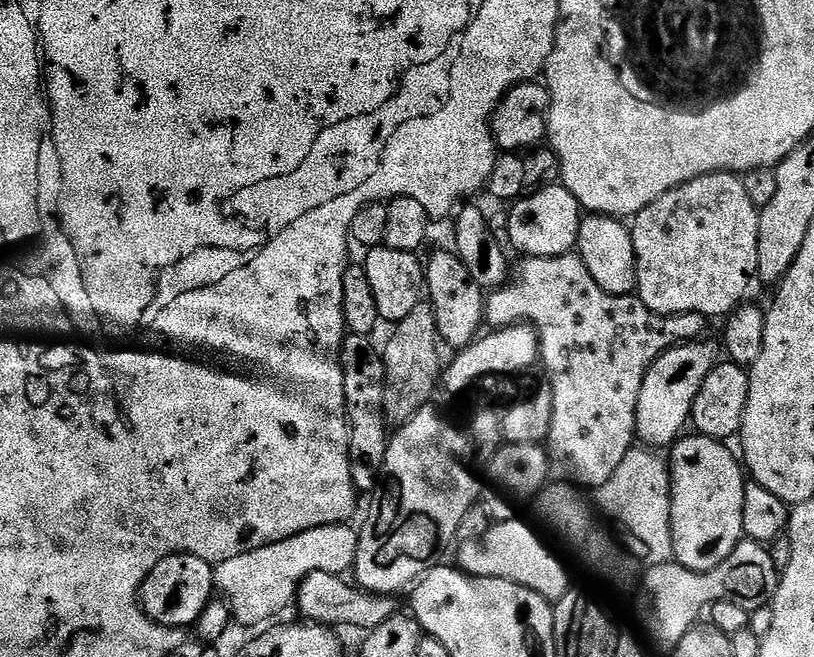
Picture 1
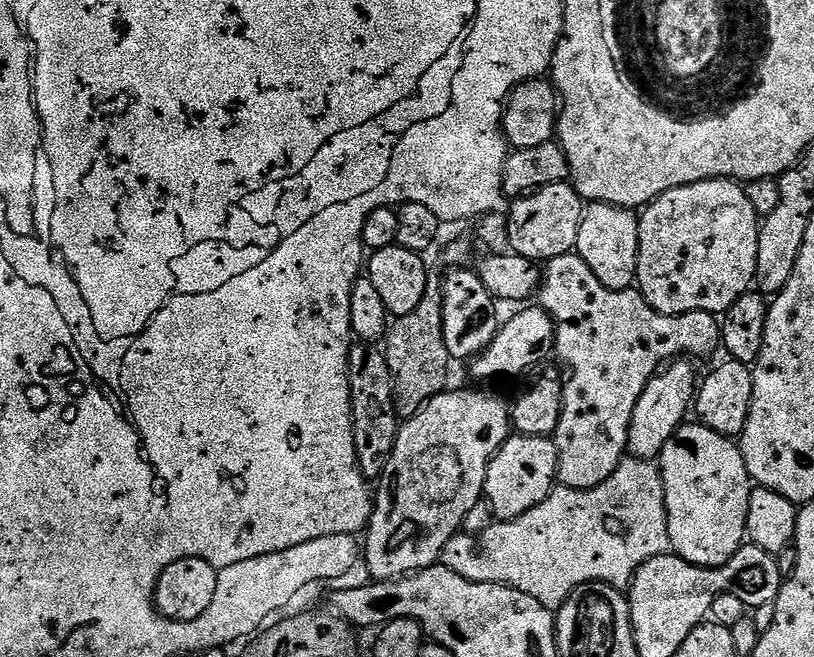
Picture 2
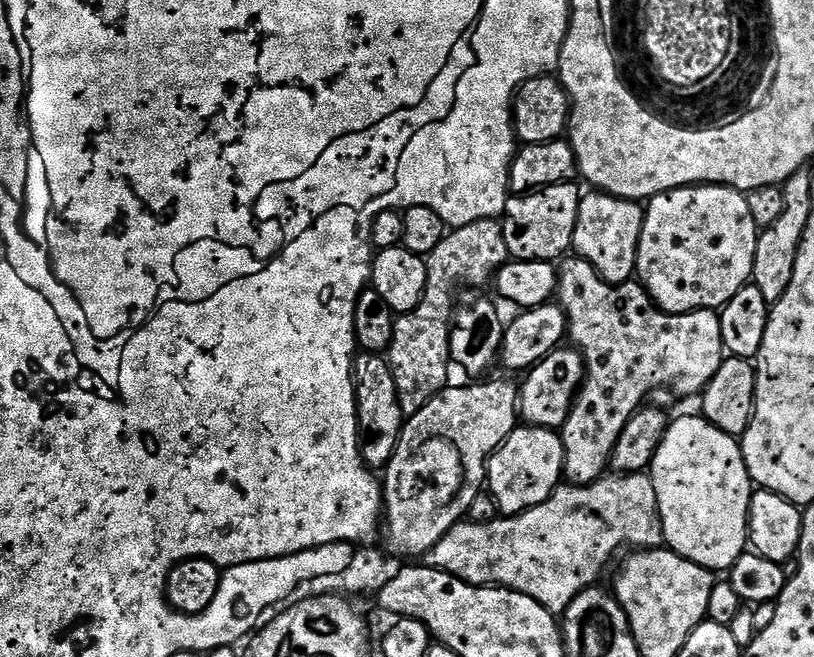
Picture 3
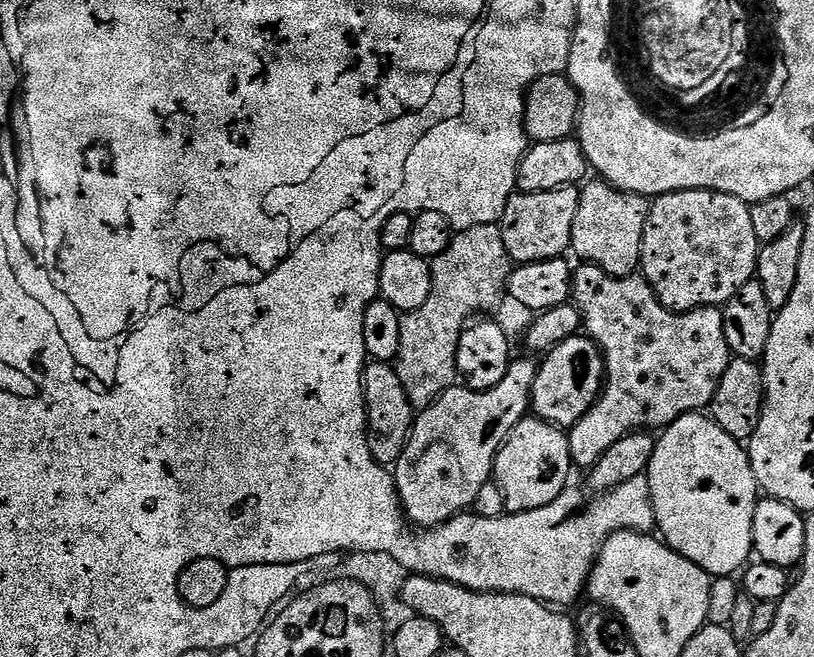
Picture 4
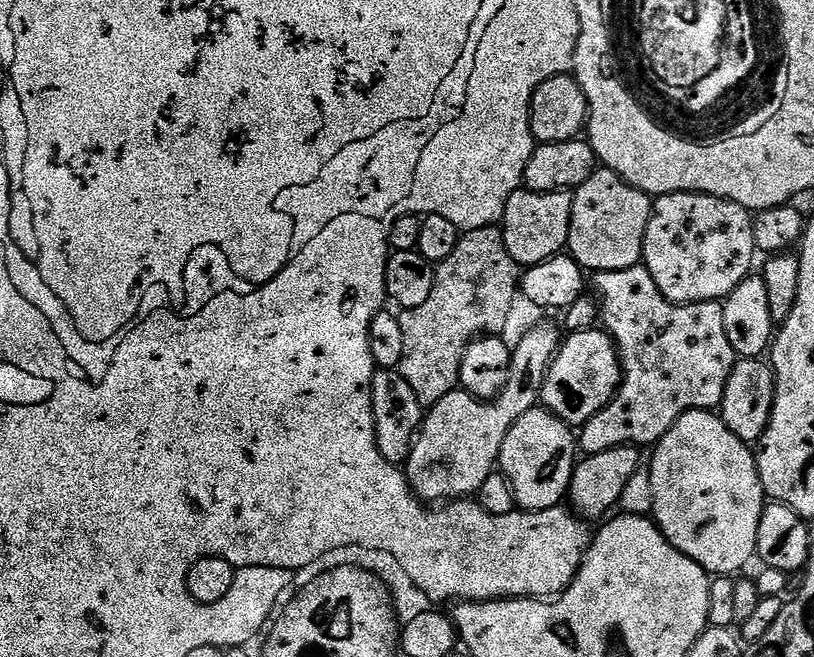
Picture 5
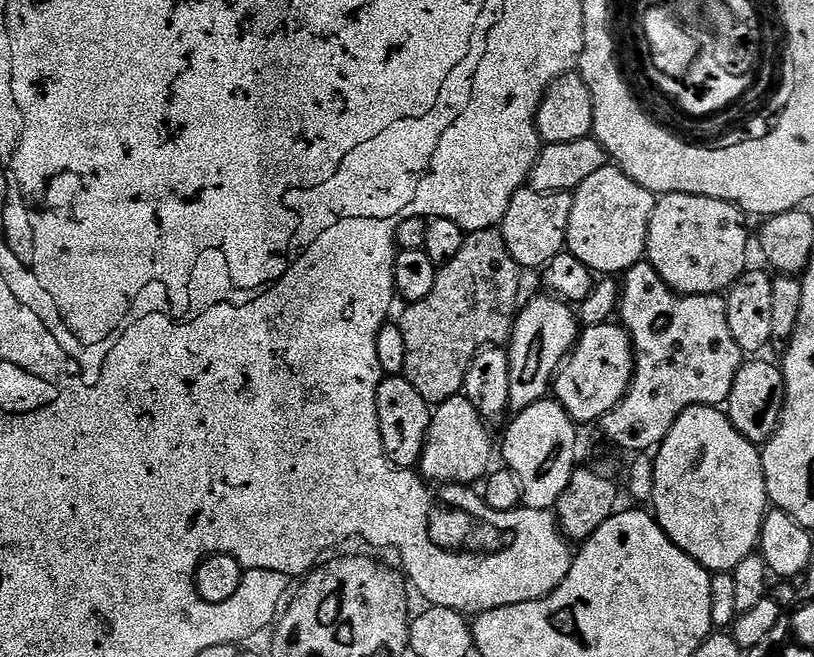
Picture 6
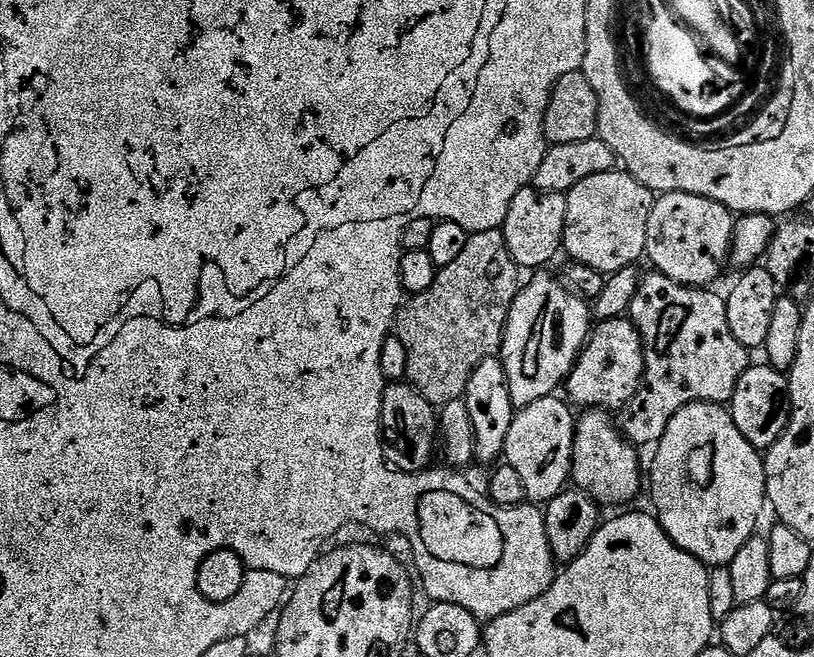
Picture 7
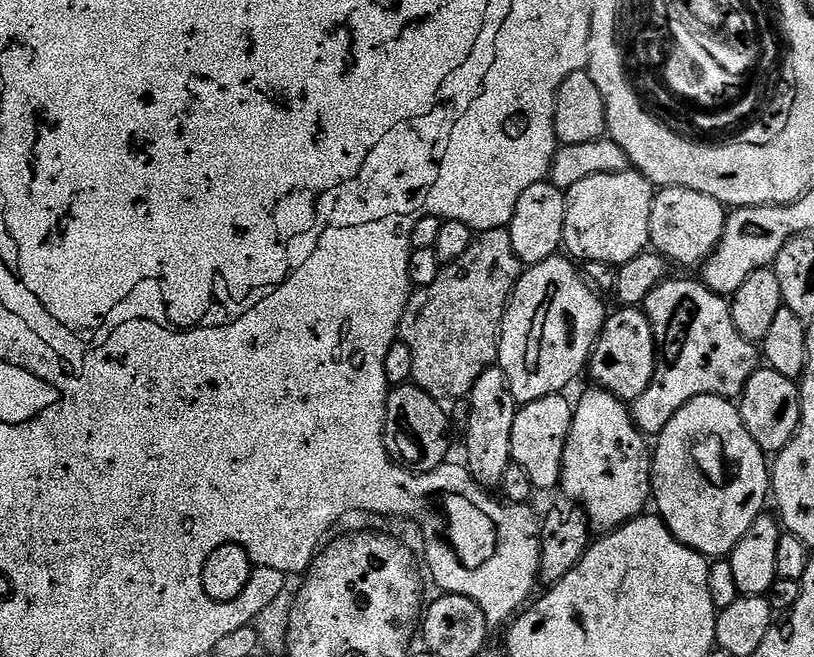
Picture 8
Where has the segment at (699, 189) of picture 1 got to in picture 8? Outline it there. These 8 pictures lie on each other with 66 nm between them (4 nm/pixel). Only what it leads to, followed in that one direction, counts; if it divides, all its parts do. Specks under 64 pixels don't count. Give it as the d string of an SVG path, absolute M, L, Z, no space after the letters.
M662 188L652 198L648 243L673 265L685 264L692 268L696 264L697 267L703 265L718 246L727 221L726 205L718 202L718 198L710 198L710 194L698 194L698 190Z

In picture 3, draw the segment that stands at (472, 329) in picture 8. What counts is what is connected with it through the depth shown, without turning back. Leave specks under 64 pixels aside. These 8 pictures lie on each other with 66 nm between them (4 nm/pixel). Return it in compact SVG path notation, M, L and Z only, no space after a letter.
M499 219L483 220L482 222L470 222L470 226L452 228L438 246L426 258L428 261L428 285L424 291L422 302L414 310L402 312L396 316L394 326L394 338L392 345L388 347L386 359L390 370L394 374L394 386L398 386L398 402L402 406L405 417L418 414L430 398L449 387L448 368L452 364L450 354L450 338L452 337L452 317L454 315L454 297L458 290L480 290L484 283L491 281L496 271L502 265L509 263L508 247L504 237L504 226Z

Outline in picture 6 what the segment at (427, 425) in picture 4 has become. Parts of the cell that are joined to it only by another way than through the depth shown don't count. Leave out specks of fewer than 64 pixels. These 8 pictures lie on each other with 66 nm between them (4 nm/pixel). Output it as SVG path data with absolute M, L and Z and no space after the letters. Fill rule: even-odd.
M539 294L519 309L506 351L510 358L510 405L519 410L545 399L560 365L568 359L578 339L578 316L573 305L551 294ZM440 414L433 415L418 465L419 475L425 481L436 486L441 484L472 486L475 485L475 480L480 482L487 477L493 463L492 436L488 433L491 431L480 416L467 415L454 417L452 428L444 428L444 420Z

